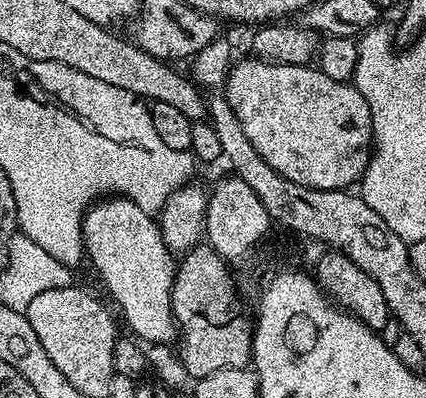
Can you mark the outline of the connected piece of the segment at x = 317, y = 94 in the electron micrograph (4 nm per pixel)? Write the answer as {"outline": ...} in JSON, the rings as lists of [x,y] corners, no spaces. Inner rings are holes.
{"outline":[[[255,57],[247,58],[229,70],[226,96],[250,144],[254,145],[266,165],[270,165],[270,169],[282,177],[308,187],[311,191],[339,191],[359,184],[374,154],[370,105],[366,105],[360,90],[352,83],[330,81],[326,73],[312,65],[299,67],[269,63],[266,59]]]}

